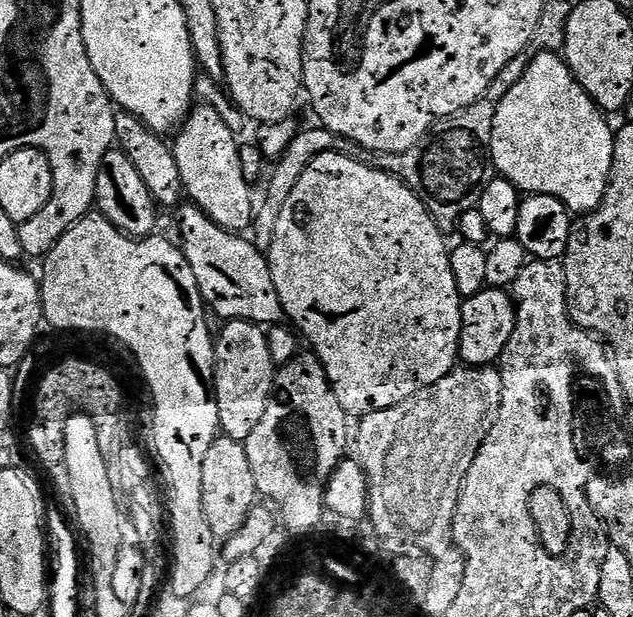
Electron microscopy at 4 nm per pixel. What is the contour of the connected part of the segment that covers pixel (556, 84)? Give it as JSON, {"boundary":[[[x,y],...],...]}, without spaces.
{"boundary":[[[540,52],[524,65],[522,78],[510,86],[510,90],[496,106],[492,123],[492,143],[490,145],[490,164],[501,177],[510,181],[524,194],[544,192],[567,201],[568,192],[580,199],[584,210],[594,210],[602,202],[604,191],[608,189],[608,179],[612,177],[612,162],[616,137],[614,128],[608,125],[609,117],[599,108],[588,92],[570,70],[563,55]]]}

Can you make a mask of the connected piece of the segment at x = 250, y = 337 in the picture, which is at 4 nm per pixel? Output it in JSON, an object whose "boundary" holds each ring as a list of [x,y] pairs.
{"boundary":[[[232,318],[215,337],[214,395],[218,418],[225,437],[241,442],[258,426],[262,410],[274,387],[274,365],[270,358],[268,334],[259,323],[248,318]]]}

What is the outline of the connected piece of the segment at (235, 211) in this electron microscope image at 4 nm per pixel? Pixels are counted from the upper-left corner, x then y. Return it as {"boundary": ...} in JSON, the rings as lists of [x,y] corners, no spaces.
{"boundary":[[[197,103],[189,111],[182,127],[179,129],[180,141],[174,145],[177,168],[180,171],[180,181],[183,191],[189,196],[195,207],[204,211],[219,228],[229,230],[244,230],[253,223],[254,201],[252,202],[253,189],[244,177],[243,162],[241,160],[242,148],[236,145],[236,136],[228,129],[224,116],[212,104]]]}

